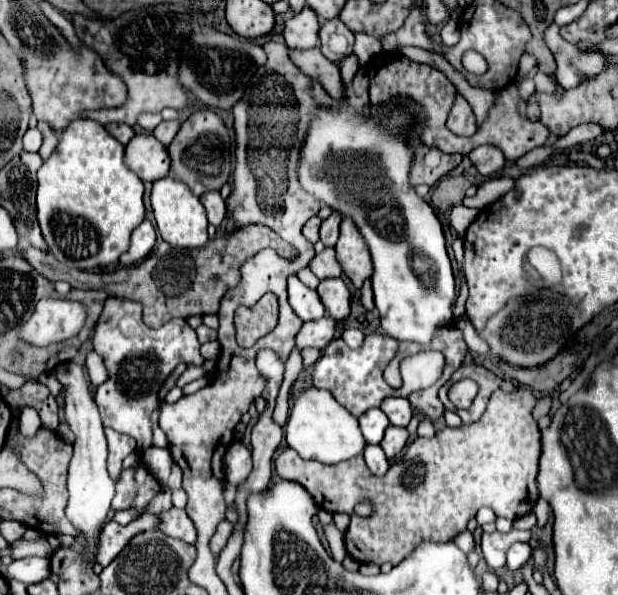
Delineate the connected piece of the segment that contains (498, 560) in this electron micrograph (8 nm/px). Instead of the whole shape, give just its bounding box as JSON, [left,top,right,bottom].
[483,530,531,568]

